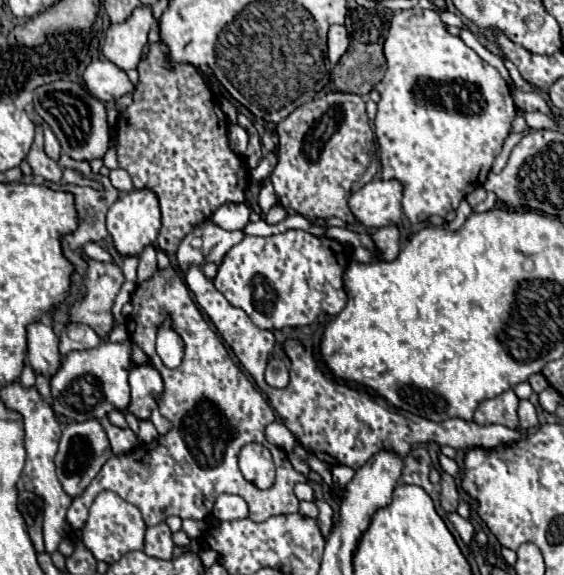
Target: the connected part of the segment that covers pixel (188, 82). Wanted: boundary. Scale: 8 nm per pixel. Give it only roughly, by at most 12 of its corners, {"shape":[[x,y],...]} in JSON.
{"shape":[[154,43],[114,133],[172,255],[248,165],[196,67]]}

